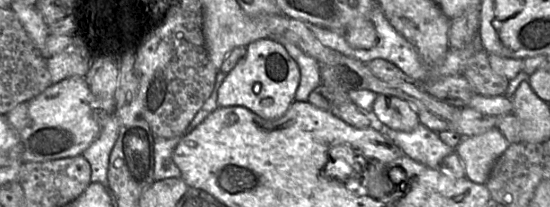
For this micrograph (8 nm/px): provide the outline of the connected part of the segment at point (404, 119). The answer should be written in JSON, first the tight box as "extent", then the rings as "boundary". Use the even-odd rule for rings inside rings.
{"extent":[372,94,420,132],"boundary":[[[377,94],[372,112],[383,124],[394,130],[411,132],[420,125],[412,104],[396,96]]]}

